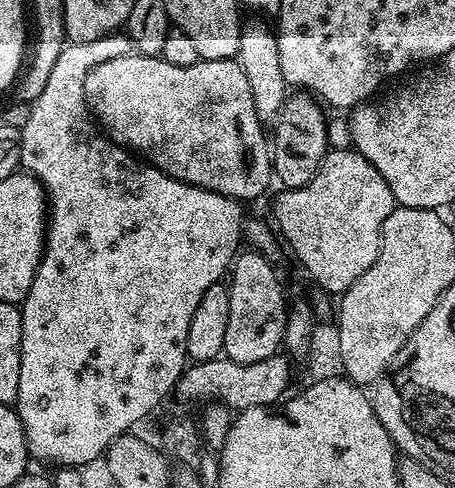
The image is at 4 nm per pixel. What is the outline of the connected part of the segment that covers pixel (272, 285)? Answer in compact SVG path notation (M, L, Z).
M240 250L232 263L229 272L229 326L225 329L225 345L223 355L235 363L252 363L265 361L265 357L273 357L283 347L283 334L287 324L289 299L283 296L283 283L275 272L272 260L260 251Z

